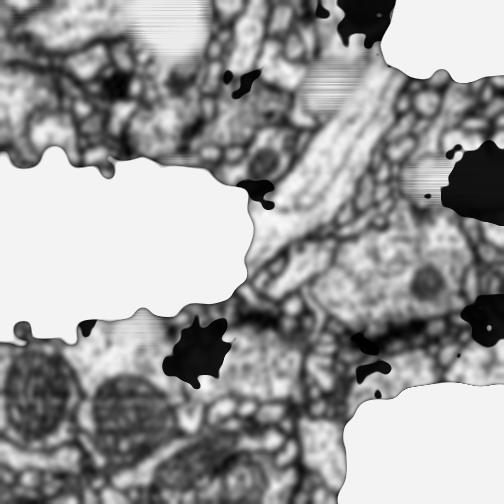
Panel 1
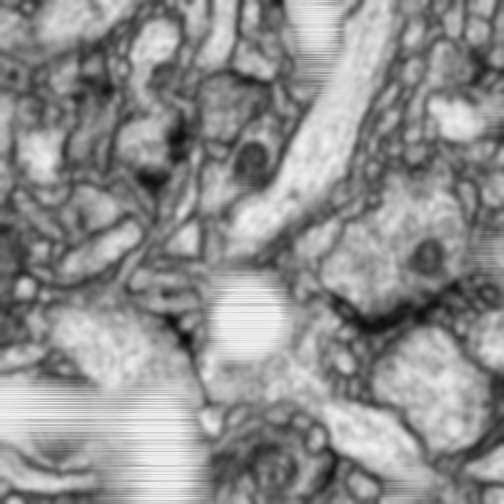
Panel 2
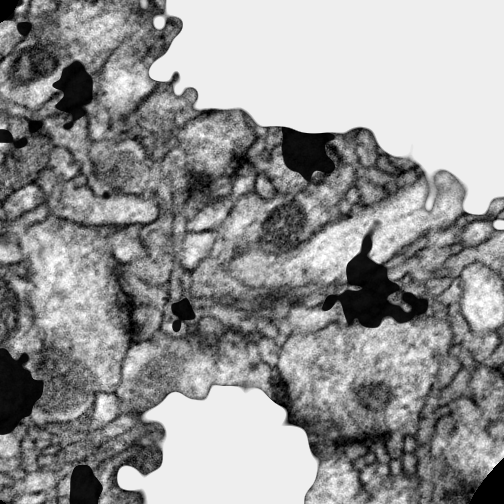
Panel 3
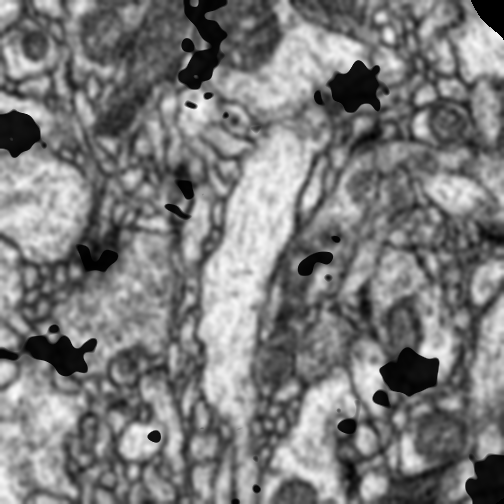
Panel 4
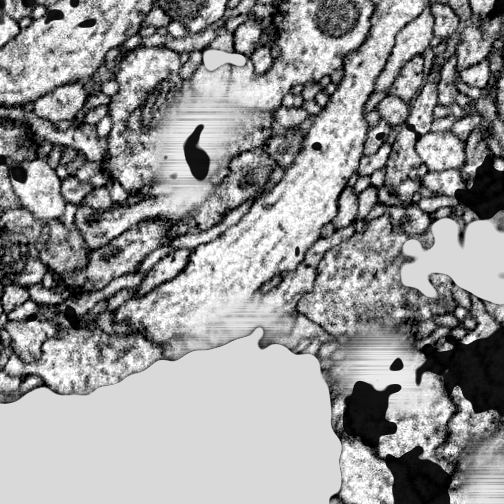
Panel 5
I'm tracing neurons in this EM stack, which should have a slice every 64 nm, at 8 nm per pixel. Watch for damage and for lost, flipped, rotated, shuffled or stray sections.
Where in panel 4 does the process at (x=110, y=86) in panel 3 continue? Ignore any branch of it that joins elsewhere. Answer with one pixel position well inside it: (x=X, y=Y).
(x=452, y=192)

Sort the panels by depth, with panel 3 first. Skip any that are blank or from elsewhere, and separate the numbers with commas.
3, 2, 1, 5, 4

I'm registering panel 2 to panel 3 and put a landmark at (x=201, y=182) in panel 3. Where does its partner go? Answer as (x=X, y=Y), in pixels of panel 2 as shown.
(x=160, y=181)

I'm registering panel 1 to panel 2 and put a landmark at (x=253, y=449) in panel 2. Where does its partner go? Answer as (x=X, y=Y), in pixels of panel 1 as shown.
(x=224, y=452)

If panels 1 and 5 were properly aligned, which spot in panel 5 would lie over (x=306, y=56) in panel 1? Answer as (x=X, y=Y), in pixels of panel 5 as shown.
(x=277, y=72)

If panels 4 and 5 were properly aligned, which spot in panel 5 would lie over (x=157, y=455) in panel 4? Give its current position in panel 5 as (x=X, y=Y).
(x=431, y=131)

